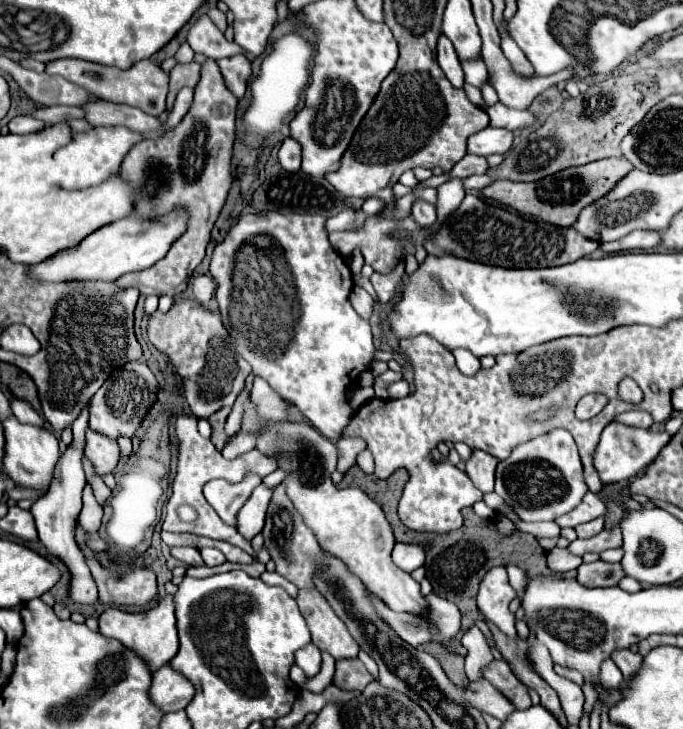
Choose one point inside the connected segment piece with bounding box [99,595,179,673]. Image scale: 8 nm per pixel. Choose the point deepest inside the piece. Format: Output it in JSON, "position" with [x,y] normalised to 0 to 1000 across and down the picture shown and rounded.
{"position":[223,871]}

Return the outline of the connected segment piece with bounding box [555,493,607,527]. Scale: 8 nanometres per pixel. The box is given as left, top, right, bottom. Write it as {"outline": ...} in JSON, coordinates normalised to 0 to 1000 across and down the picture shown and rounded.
{"outline":[[[859,676],[848,695],[842,695],[839,701],[816,709],[813,717],[816,717],[818,723],[842,723],[842,720],[859,717],[859,715],[865,715],[865,712],[883,709],[886,704],[889,704],[886,687],[883,687],[877,679],[871,679],[871,676]]]}

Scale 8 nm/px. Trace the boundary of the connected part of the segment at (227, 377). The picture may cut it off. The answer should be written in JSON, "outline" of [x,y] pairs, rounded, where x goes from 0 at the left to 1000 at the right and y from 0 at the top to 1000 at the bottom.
{"outline":[[[271,410],[262,418],[253,418],[242,432],[227,427],[218,435],[215,457],[221,471],[233,481],[245,484],[245,490],[250,492],[250,501],[265,514],[271,547],[283,569],[303,575],[324,558],[338,558],[344,553],[362,514],[367,512],[367,503],[344,481],[341,465],[327,449],[318,427],[306,429],[288,413]]]}

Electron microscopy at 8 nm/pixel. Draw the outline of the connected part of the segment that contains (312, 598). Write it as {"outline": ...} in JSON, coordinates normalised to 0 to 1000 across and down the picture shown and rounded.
{"outline":[[[438,811],[435,830],[449,852],[458,882],[488,904],[520,904],[523,879],[511,871],[505,855],[490,844],[482,827],[464,811]]]}

